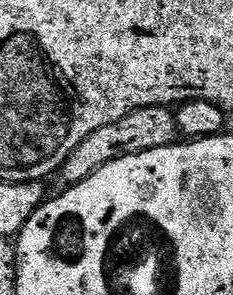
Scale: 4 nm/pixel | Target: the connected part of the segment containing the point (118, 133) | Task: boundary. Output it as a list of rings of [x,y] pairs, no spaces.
[[[169,106],[142,107],[138,111],[130,111],[130,115],[122,115],[118,123],[106,123],[106,127],[98,127],[94,135],[86,135],[86,139],[82,139],[78,147],[74,147],[74,151],[60,168],[58,177],[59,180],[64,180],[65,186],[76,185],[79,181],[87,179],[94,171],[106,167],[106,163],[114,159],[142,155],[142,151],[154,151],[158,147],[175,145],[177,141],[176,114]]]

